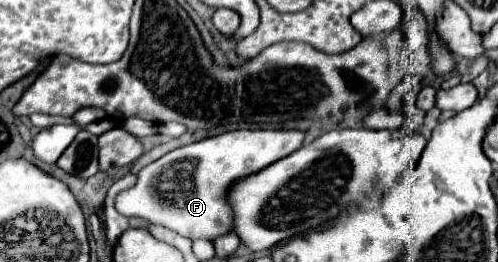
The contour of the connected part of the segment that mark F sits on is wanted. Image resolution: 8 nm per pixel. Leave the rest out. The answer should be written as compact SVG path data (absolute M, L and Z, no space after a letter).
M232 130L192 142L168 152L138 172L138 182L116 196L116 210L140 216L154 224L170 226L174 232L196 240L214 240L232 230L232 208L226 200L228 186L268 164L292 154L304 142L302 130Z

